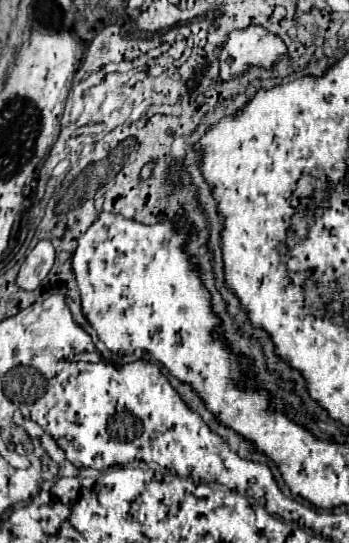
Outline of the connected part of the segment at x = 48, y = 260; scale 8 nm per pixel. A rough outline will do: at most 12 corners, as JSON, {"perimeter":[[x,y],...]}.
{"perimeter":[[40,240],[20,266],[16,284],[34,290],[54,264],[54,246]]}

